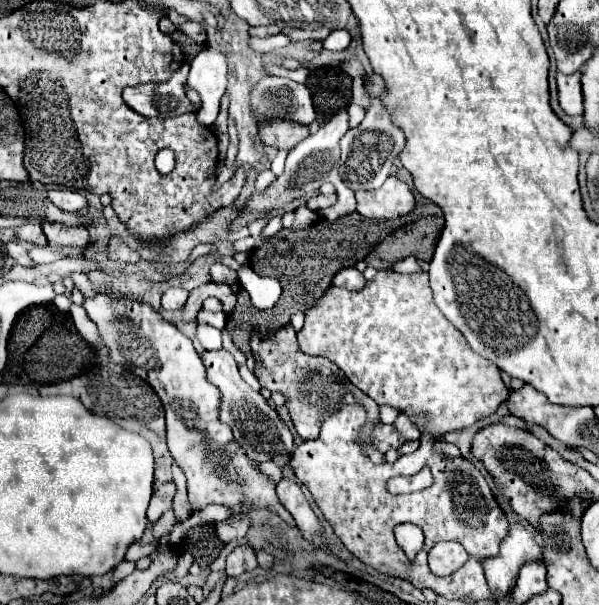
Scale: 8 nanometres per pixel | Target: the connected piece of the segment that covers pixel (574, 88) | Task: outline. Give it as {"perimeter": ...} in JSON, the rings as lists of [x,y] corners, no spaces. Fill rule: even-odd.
{"perimeter":[[[557,73],[557,87],[559,87],[559,103],[563,111],[571,117],[583,115],[583,91],[581,91],[581,73],[563,75]]]}

